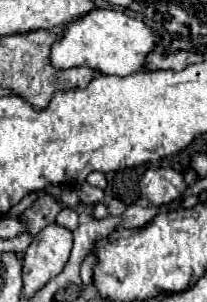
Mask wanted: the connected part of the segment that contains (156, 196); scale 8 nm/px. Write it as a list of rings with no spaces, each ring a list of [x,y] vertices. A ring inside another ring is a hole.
[[[147,169],[139,181],[141,197],[147,199],[151,205],[167,205],[181,197],[187,189],[183,175],[175,169]]]

